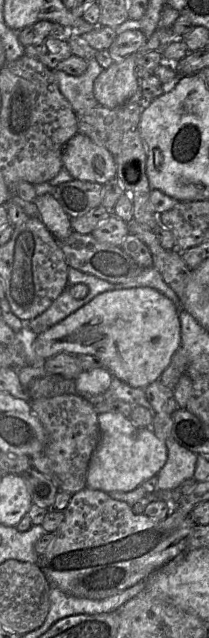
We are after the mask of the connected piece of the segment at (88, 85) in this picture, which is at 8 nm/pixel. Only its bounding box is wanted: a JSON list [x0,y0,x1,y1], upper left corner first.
[53,57,103,112]

